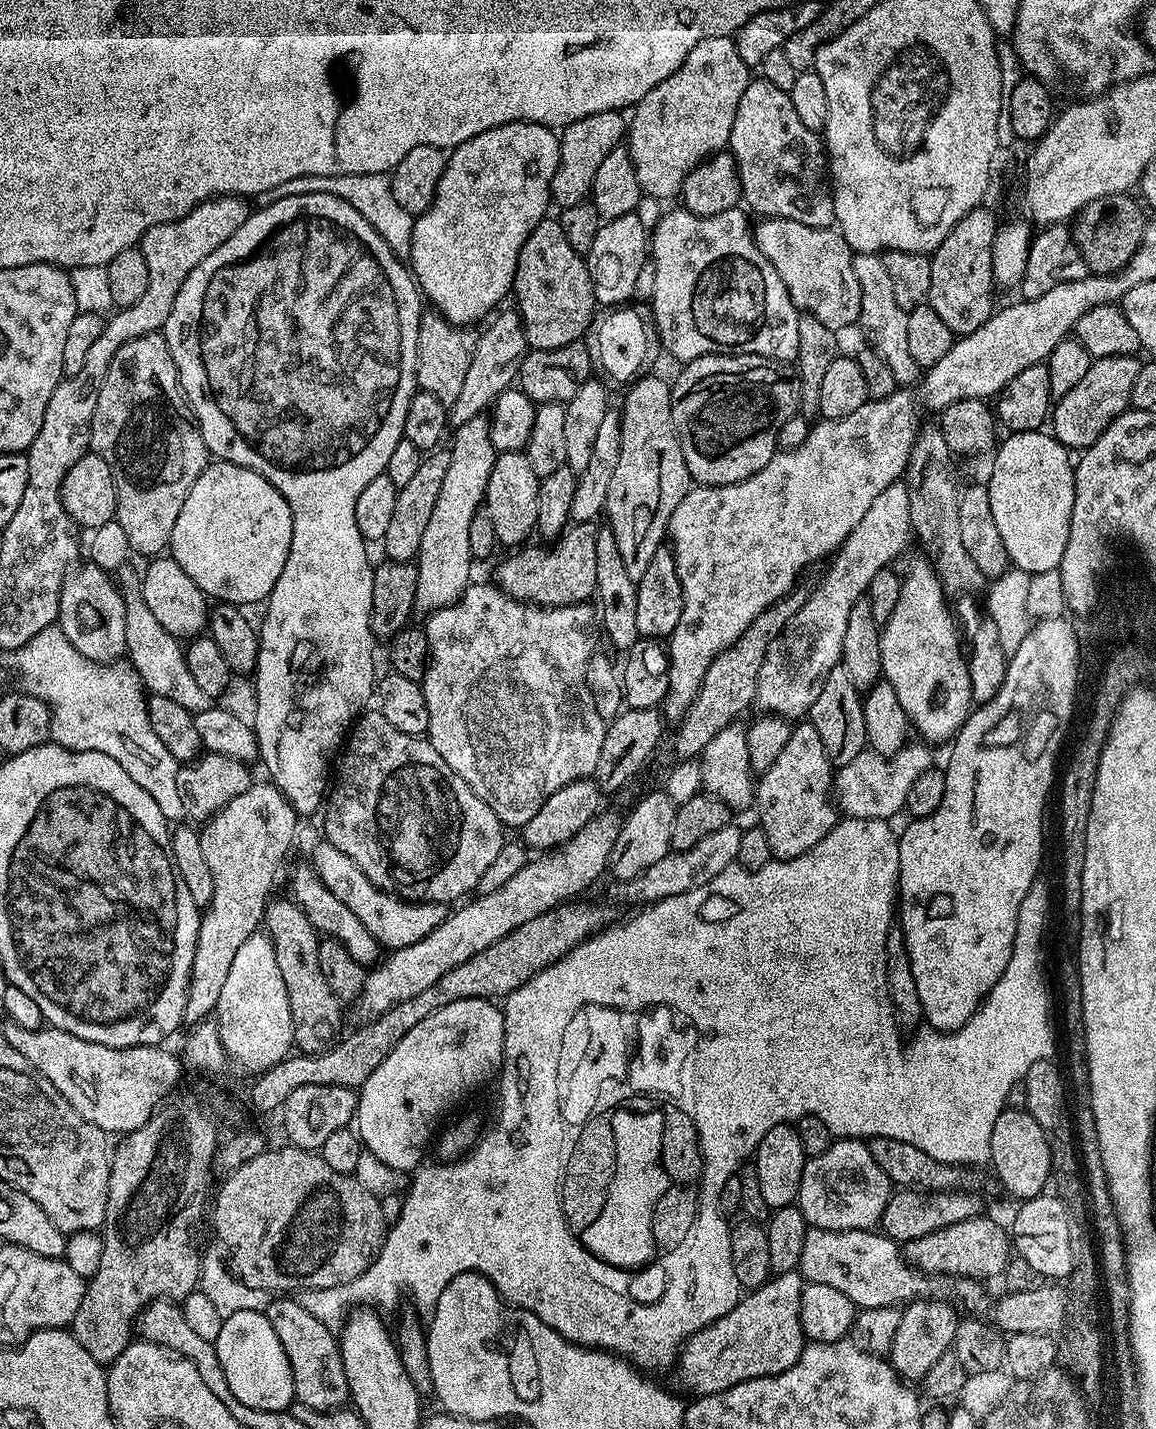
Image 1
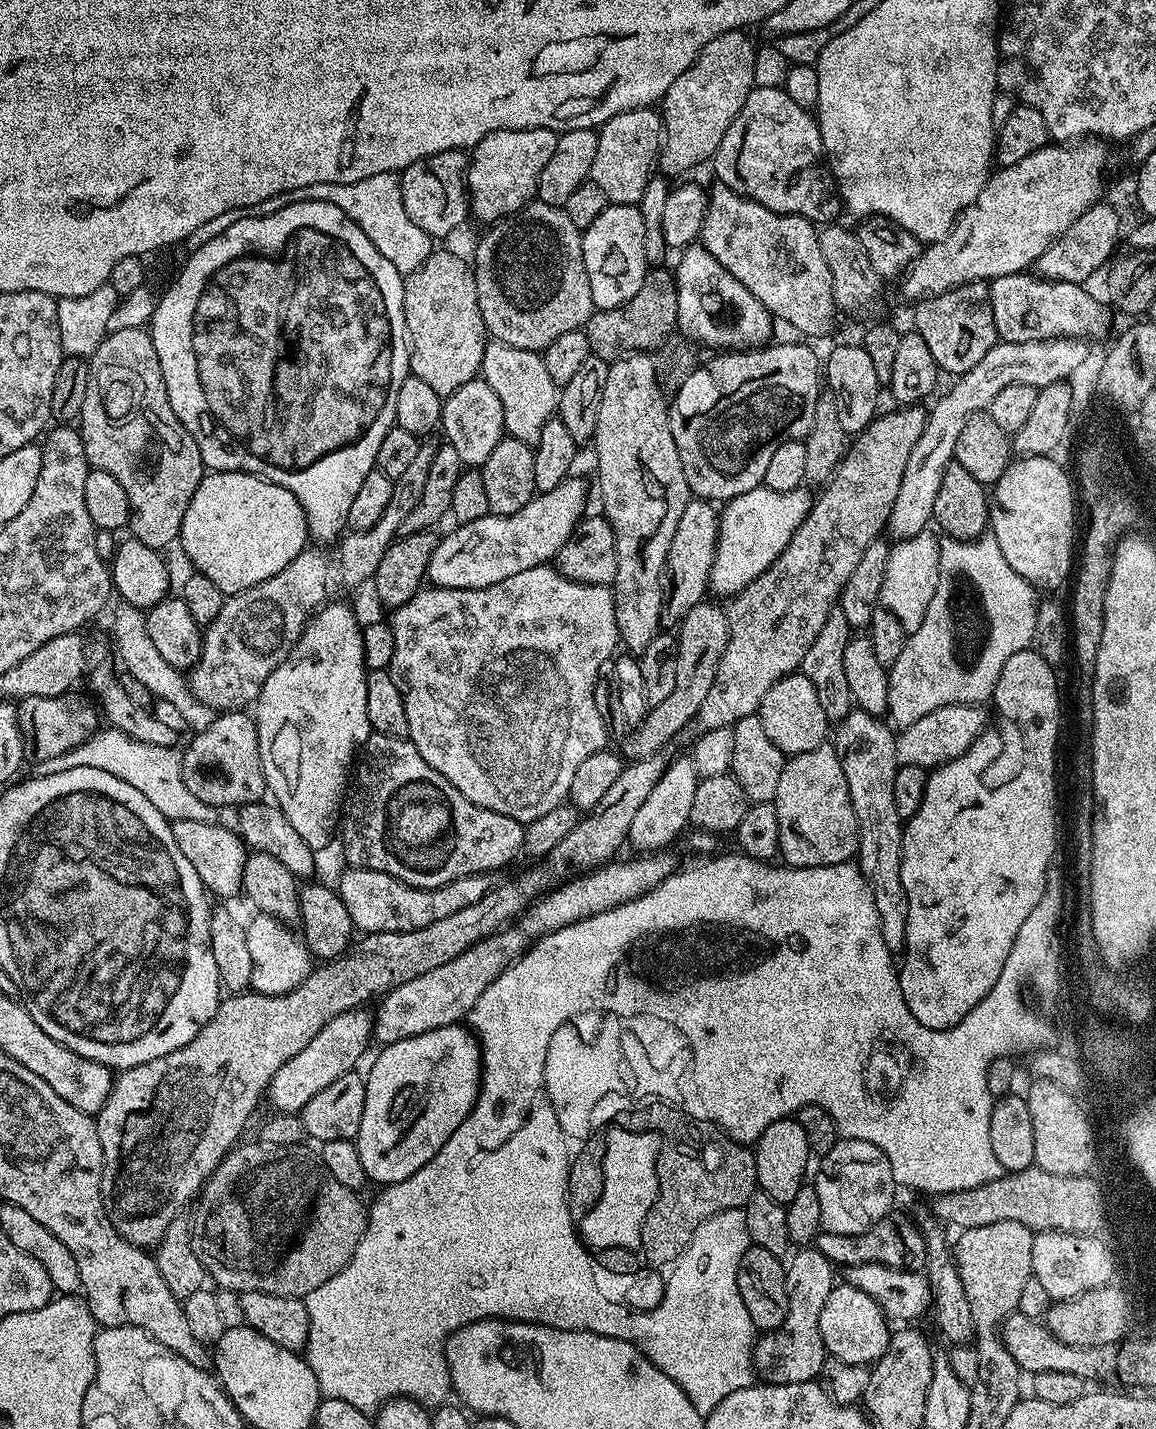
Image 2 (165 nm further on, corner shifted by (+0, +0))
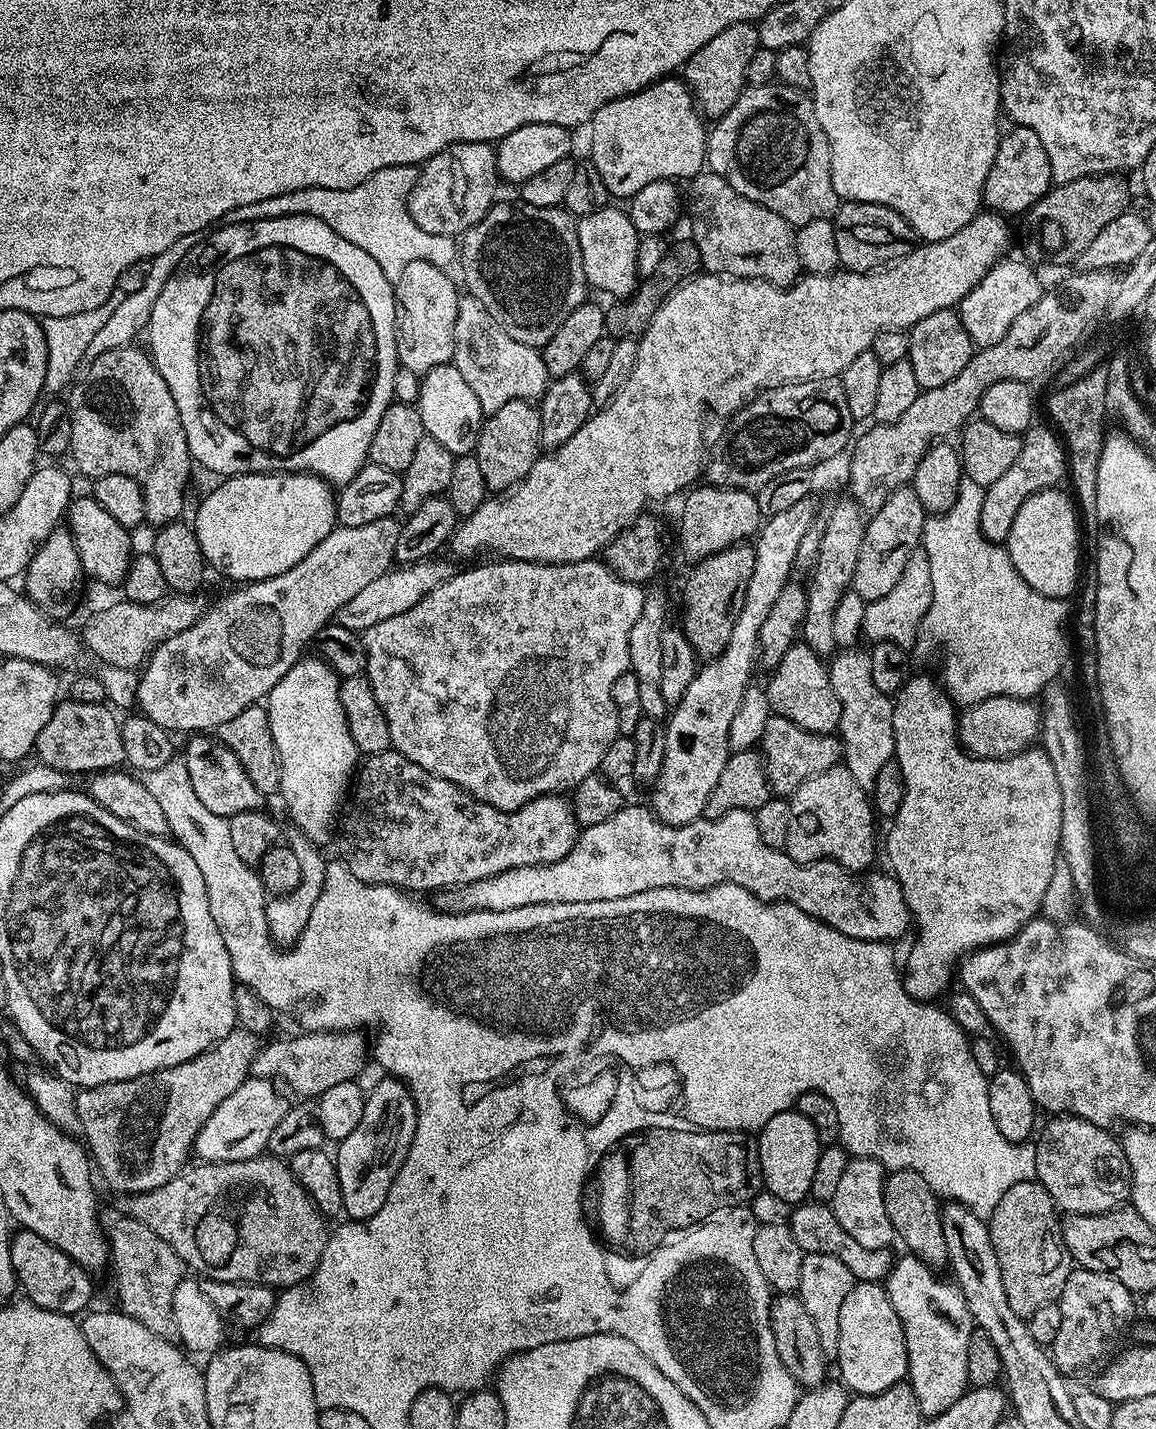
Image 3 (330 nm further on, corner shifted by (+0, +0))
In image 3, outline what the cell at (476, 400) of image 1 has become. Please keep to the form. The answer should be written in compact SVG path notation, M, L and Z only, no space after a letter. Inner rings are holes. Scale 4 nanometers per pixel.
M392 516L378 518L378 522L370 522L367 526L350 526L349 528L337 526L330 534L326 534L326 538L322 538L322 542L318 542L318 546L314 546L314 550L310 550L310 554L306 554L306 558L302 558L302 562L298 562L298 566L286 570L286 574L278 574L269 580L245 583L243 586L237 587L240 588L237 592L232 592L225 600L218 601L213 608L211 605L204 615L198 618L198 622L194 622L194 626L182 630L182 634L170 638L165 644L160 644L156 647L156 651L148 657L139 673L136 686L136 703L139 711L143 715L149 716L155 724L162 726L164 731L169 734L177 734L176 732L208 734L213 730L220 729L226 722L230 722L230 718L234 718L234 714L242 714L242 710L259 705L268 697L270 690L274 690L274 686L283 678L286 670L293 668L297 660L305 655L304 647L308 643L309 647L319 637L320 631L327 624L333 623L336 613L342 610L342 606L346 606L346 602L350 602L350 598L354 598L368 583L374 582L374 578L382 578L382 574L386 574L393 567L396 560L400 526L401 521Z

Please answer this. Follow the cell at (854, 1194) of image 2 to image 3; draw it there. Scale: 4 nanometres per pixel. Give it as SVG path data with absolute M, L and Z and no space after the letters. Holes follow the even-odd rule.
M870 1156L849 1159L839 1182L838 1191L834 1193L834 1198L830 1201L834 1218L838 1218L842 1230L846 1230L846 1234L854 1237L854 1242L858 1242L858 1246L866 1246L866 1250L888 1248L891 1240L894 1240L890 1214L886 1214L884 1201L885 1175L885 1168Z

